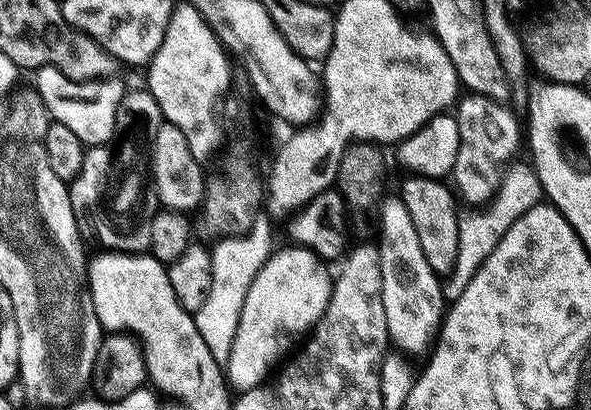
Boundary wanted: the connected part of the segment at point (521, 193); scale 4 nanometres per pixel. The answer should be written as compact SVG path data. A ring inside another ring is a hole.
M513 160L505 168L498 191L486 207L468 211L468 214L465 212L461 216L458 223L458 257L454 259L451 272L442 281L445 302L456 301L458 295L466 291L466 286L470 284L470 279L474 279L478 267L486 263L486 255L490 255L490 251L498 247L498 239L502 239L502 235L506 235L506 231L510 231L510 227L514 227L514 223L518 223L518 219L522 219L522 215L526 215L530 207L541 204L544 197L542 183L531 164L527 160L520 160Z

